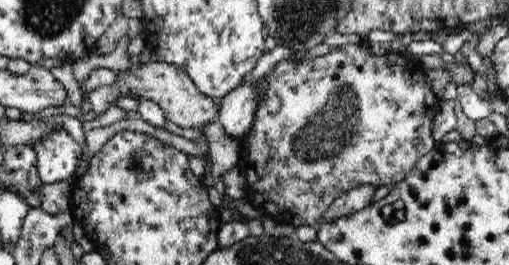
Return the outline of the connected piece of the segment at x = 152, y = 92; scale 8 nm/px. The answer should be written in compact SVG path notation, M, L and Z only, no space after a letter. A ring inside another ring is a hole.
M150 60L138 67L132 66L127 70L117 72L114 85L119 86L119 91L123 96L130 98L137 96L137 98L155 102L165 112L170 122L174 122L182 128L206 127L214 119L218 119L219 99L210 98L205 93L200 92L185 70L176 64Z

